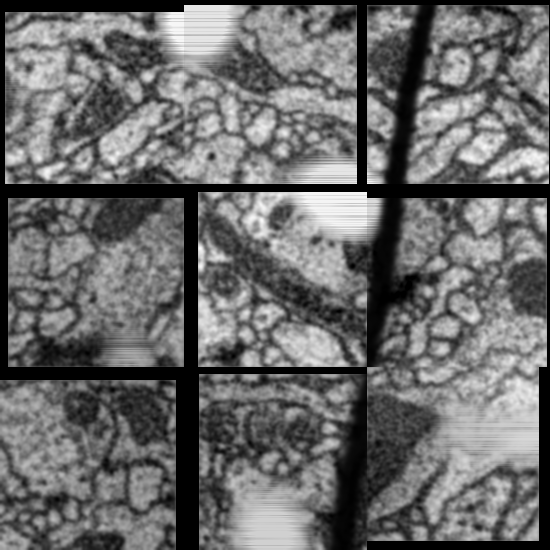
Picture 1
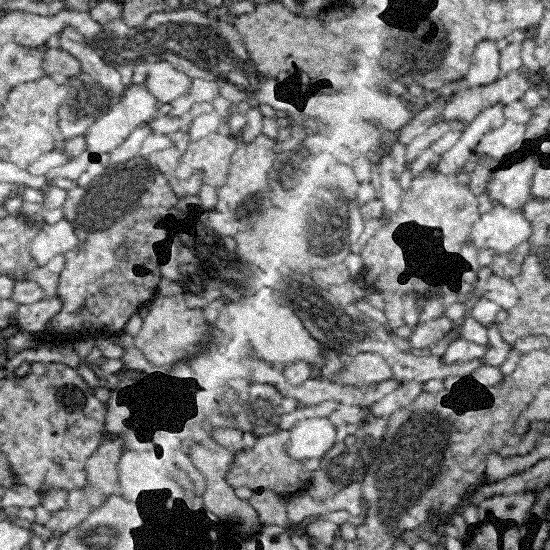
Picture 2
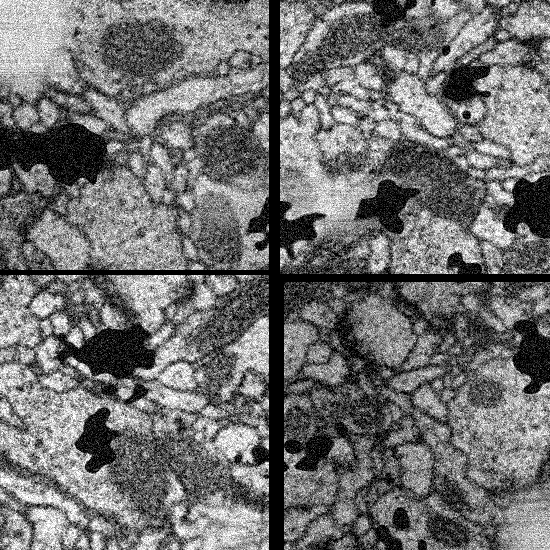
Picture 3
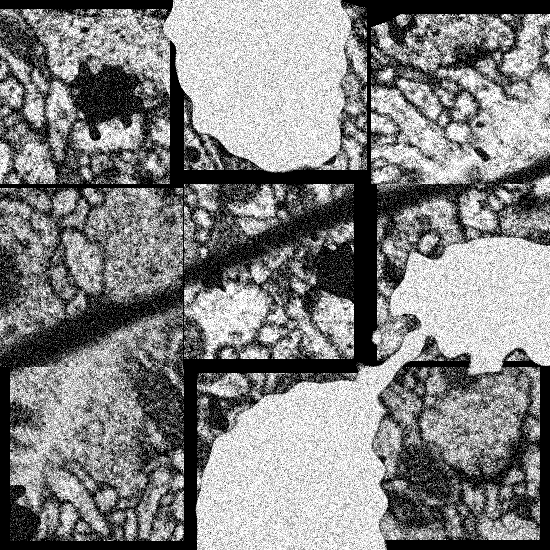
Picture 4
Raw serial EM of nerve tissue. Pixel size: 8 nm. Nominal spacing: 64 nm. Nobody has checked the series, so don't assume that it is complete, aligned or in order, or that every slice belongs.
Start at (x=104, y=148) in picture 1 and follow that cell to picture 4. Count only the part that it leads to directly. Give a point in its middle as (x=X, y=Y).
(x=431, y=140)

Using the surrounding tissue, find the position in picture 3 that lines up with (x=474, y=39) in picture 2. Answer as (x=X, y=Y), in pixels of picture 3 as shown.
(x=72, y=41)

